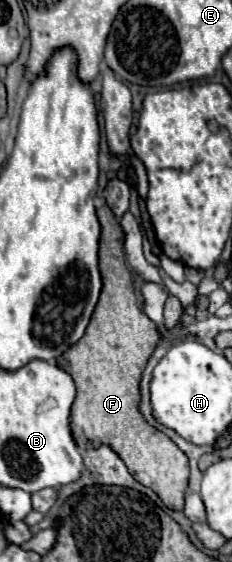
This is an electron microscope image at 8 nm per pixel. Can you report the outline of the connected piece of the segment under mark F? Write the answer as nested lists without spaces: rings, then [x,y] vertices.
[[[100,207],[96,213],[102,225],[100,273],[104,285],[86,335],[64,355],[68,373],[78,389],[76,403],[72,405],[70,429],[72,435],[76,435],[76,445],[80,449],[92,449],[100,443],[110,445],[122,457],[136,481],[152,487],[168,509],[182,511],[190,477],[188,457],[170,437],[148,425],[138,407],[142,371],[162,335],[158,335],[154,321],[138,307],[132,271],[124,257],[124,231],[118,219],[110,207]]]

